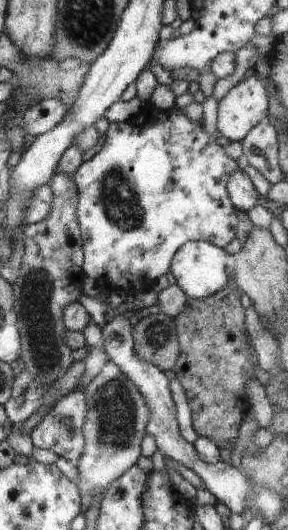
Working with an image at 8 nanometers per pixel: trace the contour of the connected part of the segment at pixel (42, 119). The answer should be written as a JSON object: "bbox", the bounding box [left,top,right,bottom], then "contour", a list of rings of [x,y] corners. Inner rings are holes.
{"bbox":[22,99,68,136],"contour":[[[43,99],[30,109],[24,117],[22,127],[28,133],[39,136],[57,126],[65,118],[68,110],[65,103],[59,99]]]}

